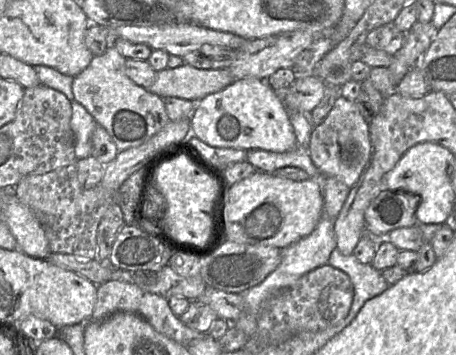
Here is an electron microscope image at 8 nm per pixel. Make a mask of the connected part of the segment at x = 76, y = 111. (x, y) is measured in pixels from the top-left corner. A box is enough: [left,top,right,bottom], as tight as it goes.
[71,99,98,160]

